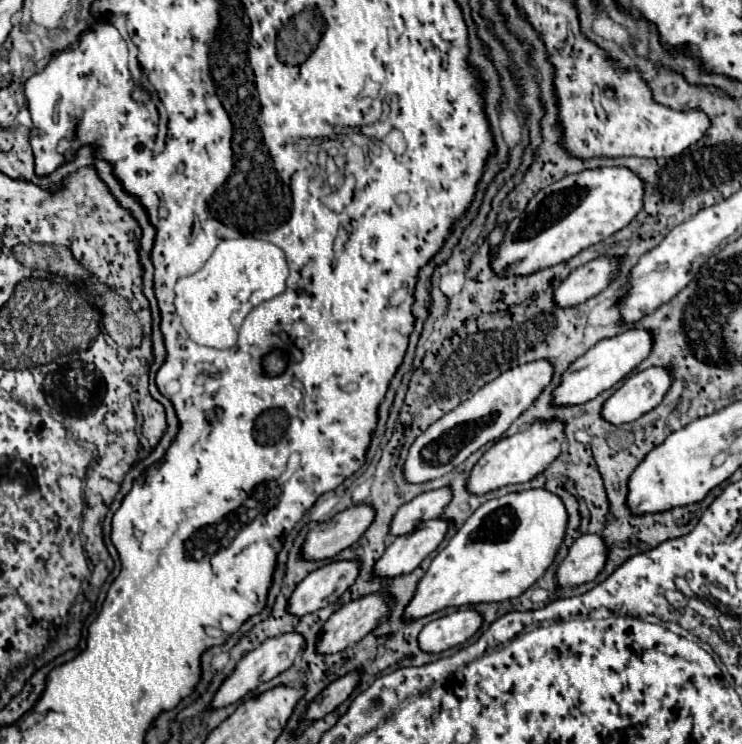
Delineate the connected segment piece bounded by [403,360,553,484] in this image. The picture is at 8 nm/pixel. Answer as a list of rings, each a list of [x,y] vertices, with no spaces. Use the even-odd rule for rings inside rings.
[[[537,360],[537,362],[511,368],[503,372],[499,378],[495,378],[493,382],[485,384],[469,400],[461,402],[457,408],[453,408],[435,424],[431,424],[411,444],[403,466],[403,478],[411,484],[423,484],[423,482],[441,478],[443,474],[459,466],[475,450],[485,446],[489,440],[501,438],[511,426],[511,422],[519,418],[519,414],[527,410],[531,402],[541,394],[541,390],[549,384],[551,376],[553,376],[553,366],[547,360]]]

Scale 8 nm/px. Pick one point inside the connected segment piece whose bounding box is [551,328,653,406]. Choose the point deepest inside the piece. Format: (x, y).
(611, 360)

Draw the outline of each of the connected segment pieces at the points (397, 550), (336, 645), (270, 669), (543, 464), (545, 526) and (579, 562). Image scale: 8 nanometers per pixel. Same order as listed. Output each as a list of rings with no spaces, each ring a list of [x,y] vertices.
[[[441,518],[427,520],[411,534],[397,536],[375,562],[375,576],[395,578],[413,572],[425,556],[429,556],[447,532],[447,522]]]
[[[371,594],[343,604],[325,622],[315,648],[323,654],[341,652],[347,644],[359,642],[367,632],[371,632],[383,614],[389,614],[389,596],[385,594]]]
[[[293,632],[293,634],[283,634],[283,636],[277,636],[277,638],[265,640],[259,648],[251,650],[247,656],[243,656],[243,658],[239,660],[239,664],[235,666],[235,670],[221,682],[221,686],[219,686],[219,690],[215,692],[215,696],[213,696],[211,704],[209,704],[209,708],[219,710],[219,708],[223,708],[223,706],[229,706],[229,704],[239,702],[247,692],[255,690],[259,684],[263,684],[263,682],[275,678],[277,674],[281,674],[283,670],[287,670],[287,668],[293,664],[295,656],[297,656],[303,648],[305,648],[305,642],[303,642],[301,634],[295,634],[295,632]]]
[[[533,422],[527,430],[517,432],[513,436],[505,436],[499,442],[495,442],[473,466],[469,478],[467,478],[467,490],[475,496],[493,492],[497,488],[509,486],[509,484],[521,484],[529,482],[537,474],[541,474],[561,452],[563,448],[563,426],[559,422]]]
[[[523,490],[487,500],[433,558],[429,570],[419,580],[411,604],[403,612],[403,620],[419,620],[451,606],[503,602],[521,596],[553,562],[565,538],[565,526],[565,506],[547,490]]]
[[[583,534],[573,542],[569,554],[555,572],[557,588],[569,588],[591,582],[603,570],[605,560],[607,546],[603,538],[597,534]]]

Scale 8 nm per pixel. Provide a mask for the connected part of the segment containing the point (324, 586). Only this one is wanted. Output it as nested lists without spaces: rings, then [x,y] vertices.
[[[331,562],[315,572],[311,572],[293,590],[287,612],[293,616],[305,616],[317,612],[327,604],[339,600],[339,596],[355,582],[359,574],[357,562]]]

